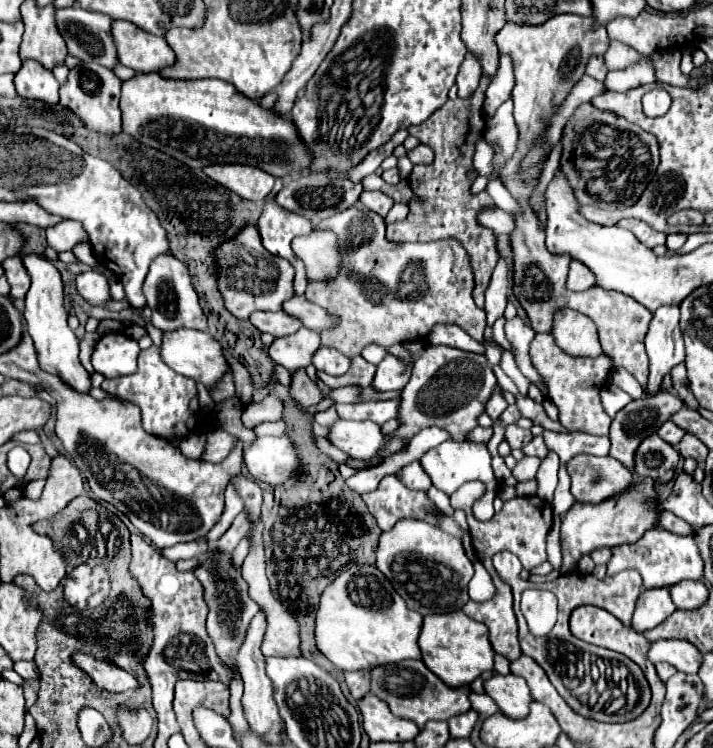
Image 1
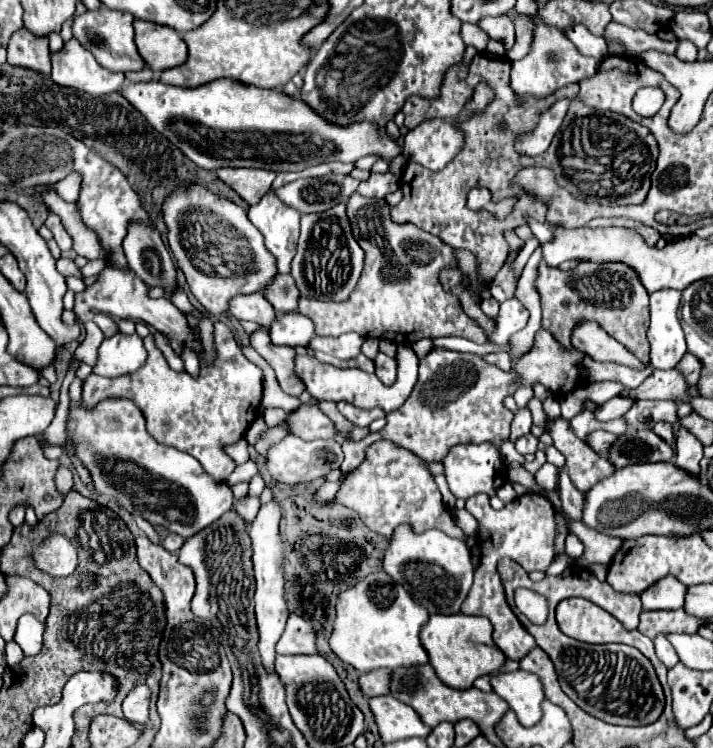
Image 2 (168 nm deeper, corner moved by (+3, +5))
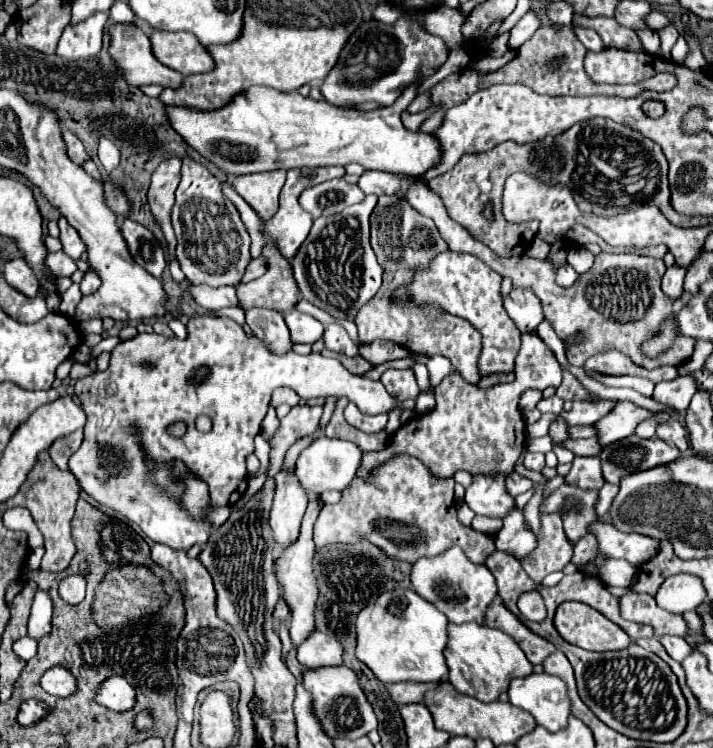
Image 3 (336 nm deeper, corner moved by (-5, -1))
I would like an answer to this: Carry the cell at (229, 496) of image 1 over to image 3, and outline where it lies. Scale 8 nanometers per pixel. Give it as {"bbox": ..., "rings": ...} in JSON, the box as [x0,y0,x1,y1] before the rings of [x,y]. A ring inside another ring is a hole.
{"bbox":[250,434,270,478],"rings":[[[258,434],[258,436],[256,436],[256,450],[254,450],[254,454],[256,454],[258,460],[260,460],[260,468],[258,468],[254,474],[250,474],[250,478],[258,478],[258,476],[262,476],[262,474],[266,472],[266,468],[268,468],[268,452],[270,452],[268,442]]]}

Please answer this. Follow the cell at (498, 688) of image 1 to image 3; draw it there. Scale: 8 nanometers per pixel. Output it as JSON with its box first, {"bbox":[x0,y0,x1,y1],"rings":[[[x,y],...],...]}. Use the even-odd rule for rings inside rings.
{"bbox":[508,674,570,732],"rings":[[[530,674],[526,678],[514,678],[508,688],[508,698],[514,706],[530,712],[536,720],[536,724],[544,726],[550,732],[558,732],[560,728],[566,726],[568,714],[570,714],[570,700],[566,692],[566,684],[552,674]]]}

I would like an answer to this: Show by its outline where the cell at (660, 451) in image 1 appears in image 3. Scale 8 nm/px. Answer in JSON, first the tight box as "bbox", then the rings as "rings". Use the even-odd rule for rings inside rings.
{"bbox":[600,436,680,484],"rings":[[[628,436],[606,446],[600,454],[604,480],[610,484],[618,484],[620,478],[626,474],[668,464],[676,458],[680,458],[680,450],[676,446],[662,442],[656,436],[648,440]]]}

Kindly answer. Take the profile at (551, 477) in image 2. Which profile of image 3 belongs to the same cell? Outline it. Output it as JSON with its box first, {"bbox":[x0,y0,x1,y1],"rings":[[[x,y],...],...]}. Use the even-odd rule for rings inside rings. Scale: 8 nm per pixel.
{"bbox":[564,456,604,490],"rings":[[[576,456],[572,460],[570,474],[564,476],[564,482],[578,486],[582,490],[600,490],[604,486],[604,478],[600,472],[600,458],[598,456],[592,456],[592,458]]]}

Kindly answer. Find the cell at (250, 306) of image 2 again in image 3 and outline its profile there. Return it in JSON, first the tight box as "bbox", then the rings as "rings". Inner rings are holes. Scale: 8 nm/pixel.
{"bbox":[190,286,240,310],"rings":[[[190,286],[190,292],[194,296],[194,300],[208,308],[208,310],[222,310],[228,306],[240,306],[238,296],[236,296],[236,288],[224,286],[224,288],[210,288],[210,286]]]}

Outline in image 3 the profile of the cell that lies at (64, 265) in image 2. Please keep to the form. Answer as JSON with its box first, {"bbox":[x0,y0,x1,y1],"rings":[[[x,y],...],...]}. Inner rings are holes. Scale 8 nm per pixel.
{"bbox":[46,252,76,276],"rings":[[[64,252],[48,254],[46,264],[50,266],[54,276],[72,276],[76,272],[76,262],[72,258],[68,258]]]}

